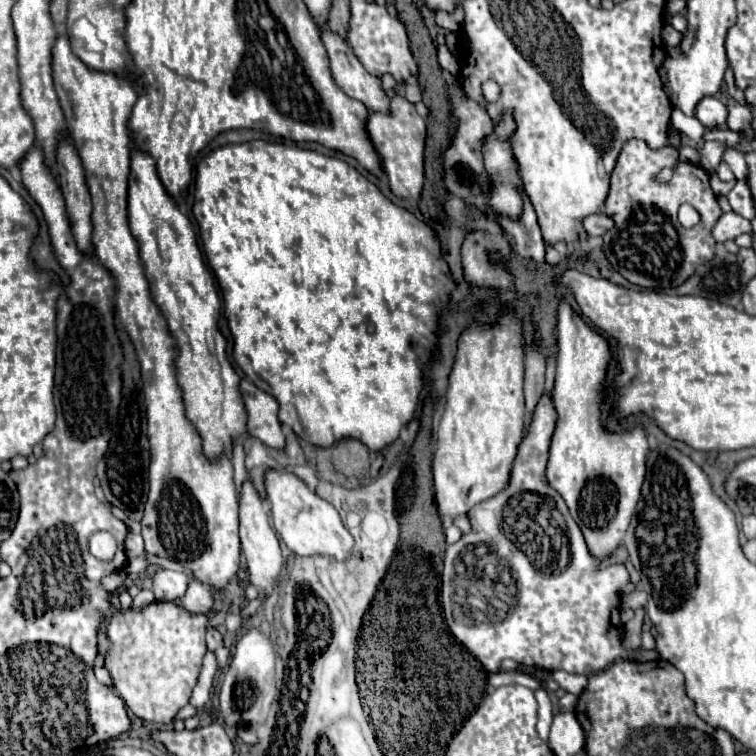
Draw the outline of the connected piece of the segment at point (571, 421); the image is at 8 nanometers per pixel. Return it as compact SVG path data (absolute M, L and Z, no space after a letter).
M559 305L559 353L553 389L557 427L551 439L547 481L565 499L571 517L581 527L585 543L597 561L609 559L623 543L641 497L649 453L643 429L607 433L599 423L601 381L609 357L607 341L589 329L569 305Z

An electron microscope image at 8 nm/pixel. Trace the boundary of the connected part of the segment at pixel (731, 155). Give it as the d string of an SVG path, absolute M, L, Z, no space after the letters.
M727 147L723 151L723 161L731 167L731 171L735 173L735 179L745 179L747 177L747 163L745 163L743 155L737 149Z

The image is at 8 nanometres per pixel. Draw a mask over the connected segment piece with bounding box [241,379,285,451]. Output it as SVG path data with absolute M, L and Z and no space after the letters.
M241 381L241 393L247 407L247 429L249 435L257 435L267 447L273 447L277 451L285 449L285 435L281 431L281 423L277 419L279 405L269 393L257 389L251 381Z

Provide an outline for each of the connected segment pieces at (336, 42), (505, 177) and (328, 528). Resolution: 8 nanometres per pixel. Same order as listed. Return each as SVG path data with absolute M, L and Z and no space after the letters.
M323 29L321 41L325 45L327 57L329 57L329 69L343 93L347 93L351 99L361 101L369 111L387 111L389 97L381 89L379 77L373 77L359 61L351 45L345 37Z
M505 115L495 125L495 133L483 145L485 169L489 169L489 173L497 181L497 185L491 191L489 205L497 213L505 213L511 219L519 217L521 209L523 209L523 199L517 191L517 187L521 185L521 179L517 173L517 163L515 163L513 153L507 143L507 137L513 133L513 129L515 129L513 119Z
M267 469L265 473L265 491L271 503L273 523L279 537L285 545L297 555L329 555L335 559L345 559L353 547L353 537L343 527L339 513L333 505L321 499L315 491L311 491L295 473Z

